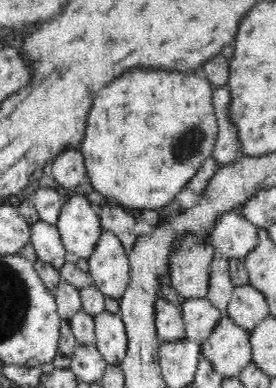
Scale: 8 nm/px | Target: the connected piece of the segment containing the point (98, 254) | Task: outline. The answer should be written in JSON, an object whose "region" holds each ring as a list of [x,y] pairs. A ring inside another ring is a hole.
{"region":[[[103,232],[99,242],[96,244],[94,253],[88,258],[89,276],[93,284],[100,290],[104,297],[108,296],[114,300],[120,301],[130,283],[130,261],[126,255],[122,242],[114,232]]]}

